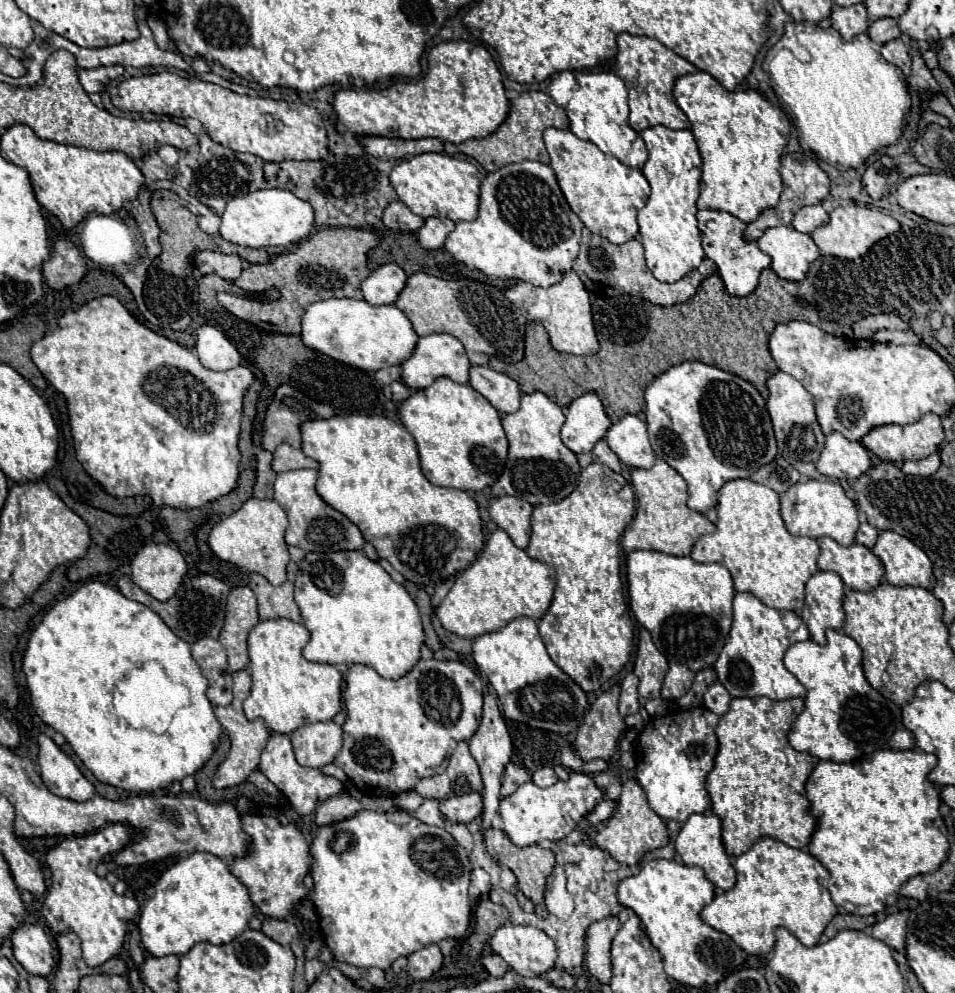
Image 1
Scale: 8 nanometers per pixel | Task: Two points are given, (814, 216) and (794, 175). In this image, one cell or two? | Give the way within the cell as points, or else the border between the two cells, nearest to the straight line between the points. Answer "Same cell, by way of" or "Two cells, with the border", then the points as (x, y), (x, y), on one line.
Two cells, with the border (791, 225), (794, 215), (800, 209), (802, 209), (802, 207), (824, 204)

